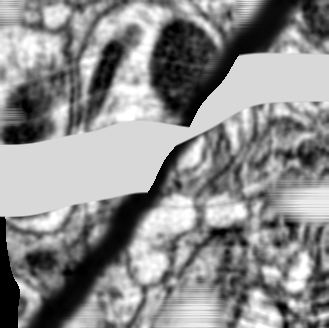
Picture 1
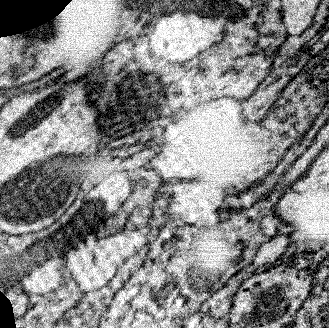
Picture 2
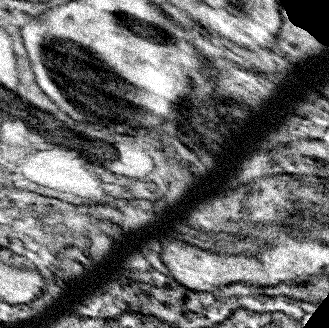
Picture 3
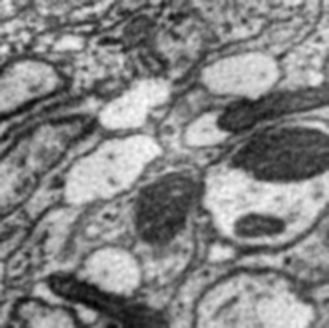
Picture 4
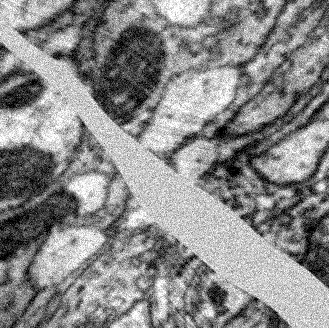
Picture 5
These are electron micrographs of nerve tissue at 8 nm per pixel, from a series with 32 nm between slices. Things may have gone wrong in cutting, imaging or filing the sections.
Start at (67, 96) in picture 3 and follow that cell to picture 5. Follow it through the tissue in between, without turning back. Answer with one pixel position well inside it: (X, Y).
(25, 132)

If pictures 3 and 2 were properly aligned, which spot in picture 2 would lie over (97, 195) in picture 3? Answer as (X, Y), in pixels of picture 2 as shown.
(137, 241)

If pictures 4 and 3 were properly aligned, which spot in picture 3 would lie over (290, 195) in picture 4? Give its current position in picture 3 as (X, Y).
(91, 32)

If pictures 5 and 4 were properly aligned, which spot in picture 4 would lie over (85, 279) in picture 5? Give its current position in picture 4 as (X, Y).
(238, 32)

